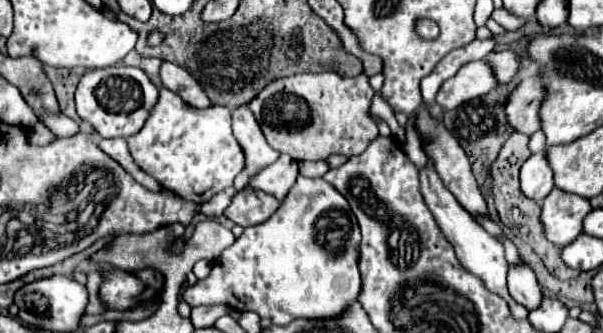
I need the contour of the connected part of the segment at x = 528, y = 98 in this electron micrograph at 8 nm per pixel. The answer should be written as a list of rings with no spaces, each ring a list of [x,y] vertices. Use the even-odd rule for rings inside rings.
[[[535,72],[531,78],[525,78],[509,96],[505,112],[509,124],[525,134],[539,130],[539,106],[543,104],[547,90],[543,86],[541,74]]]

